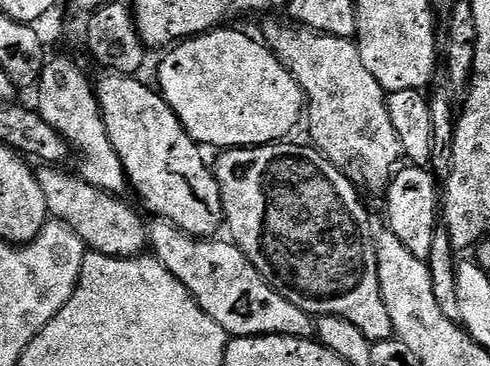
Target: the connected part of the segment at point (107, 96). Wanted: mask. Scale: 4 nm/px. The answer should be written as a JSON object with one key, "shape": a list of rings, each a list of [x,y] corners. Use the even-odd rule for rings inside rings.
{"shape":[[[118,74],[104,75],[104,80],[97,84],[99,109],[103,111],[103,121],[109,134],[109,142],[113,150],[121,158],[130,187],[135,188],[137,195],[143,199],[143,204],[152,212],[152,217],[167,220],[177,226],[182,232],[196,238],[211,238],[218,228],[224,227],[223,199],[219,183],[215,181],[215,173],[203,161],[200,145],[183,128],[177,114],[165,103],[162,95],[154,87],[146,88],[135,76]]]}

